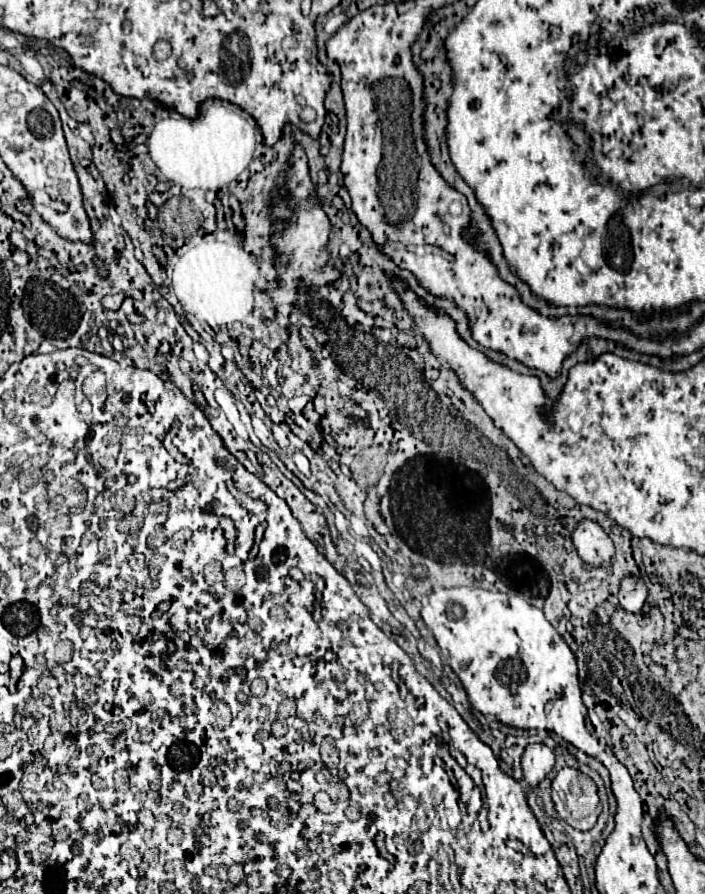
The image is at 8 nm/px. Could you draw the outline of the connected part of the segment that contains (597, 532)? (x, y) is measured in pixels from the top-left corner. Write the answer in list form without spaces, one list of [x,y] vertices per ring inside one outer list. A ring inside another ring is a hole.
[[[581,521],[575,527],[573,545],[577,547],[579,557],[591,567],[607,565],[613,557],[613,541],[601,529],[601,525],[593,521]]]

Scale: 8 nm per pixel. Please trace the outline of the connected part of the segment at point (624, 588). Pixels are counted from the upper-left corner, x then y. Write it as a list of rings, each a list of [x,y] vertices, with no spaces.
[[[625,577],[621,583],[621,591],[619,591],[619,603],[625,611],[635,613],[645,605],[645,597],[647,597],[647,585],[643,583],[643,579],[635,579],[635,577]]]

